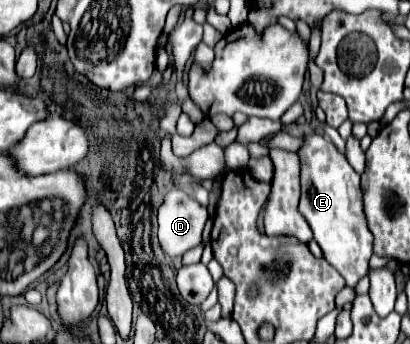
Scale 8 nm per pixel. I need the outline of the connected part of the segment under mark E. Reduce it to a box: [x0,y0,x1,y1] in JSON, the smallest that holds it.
[298,134,374,288]

